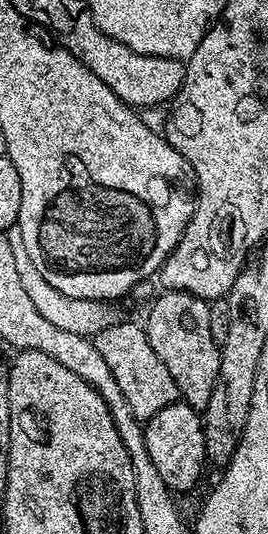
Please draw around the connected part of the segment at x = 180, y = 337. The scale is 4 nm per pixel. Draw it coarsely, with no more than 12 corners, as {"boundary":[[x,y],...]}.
{"boundary":[[168,290],[149,306],[147,339],[180,399],[202,412],[221,349],[211,307]]}

